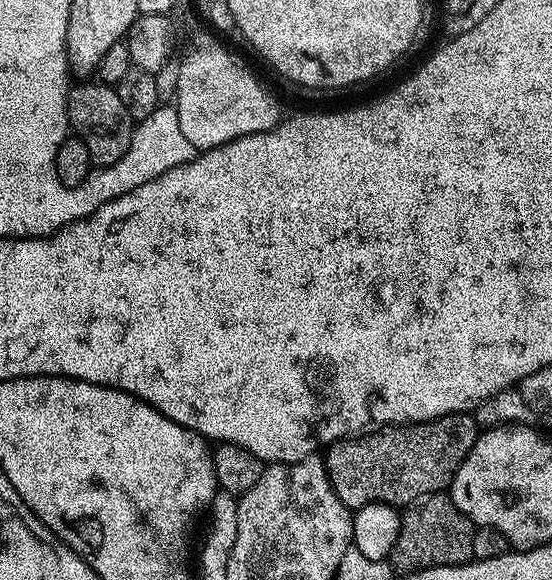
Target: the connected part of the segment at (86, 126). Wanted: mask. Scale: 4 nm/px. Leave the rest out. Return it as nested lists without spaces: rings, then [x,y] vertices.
[[[75,83],[67,90],[67,123],[70,132],[89,147],[89,155],[96,166],[117,163],[129,151],[133,122],[125,103],[121,103],[118,88],[102,83]]]

